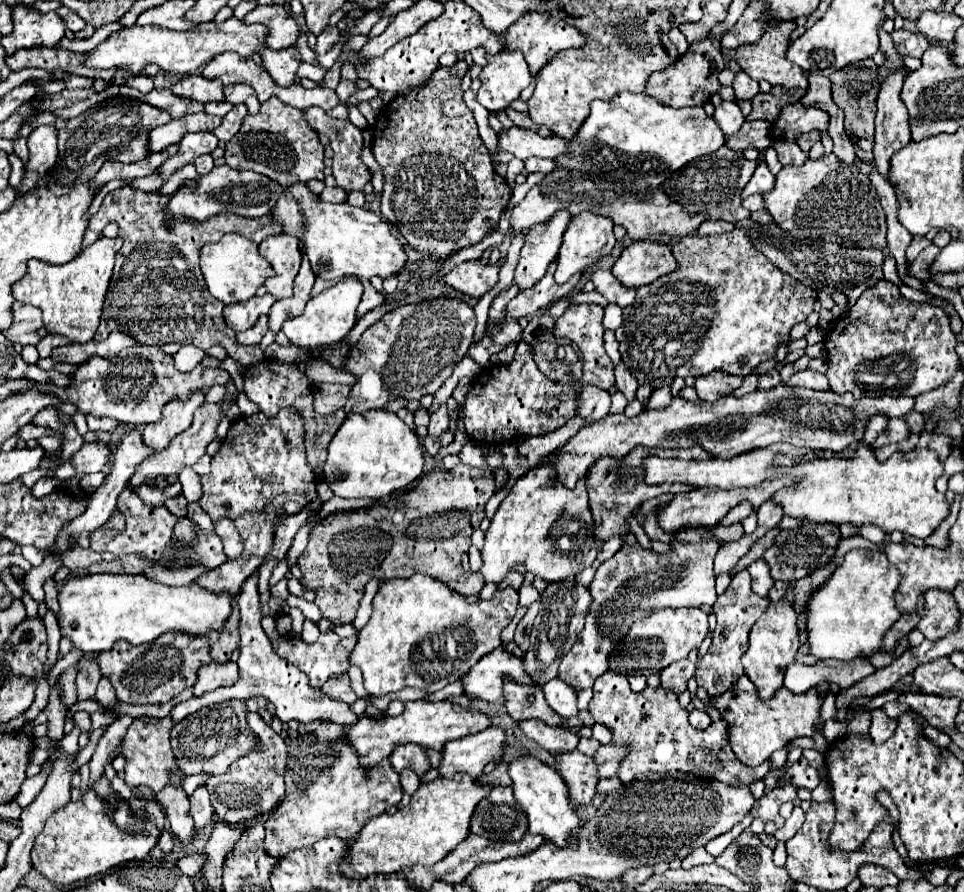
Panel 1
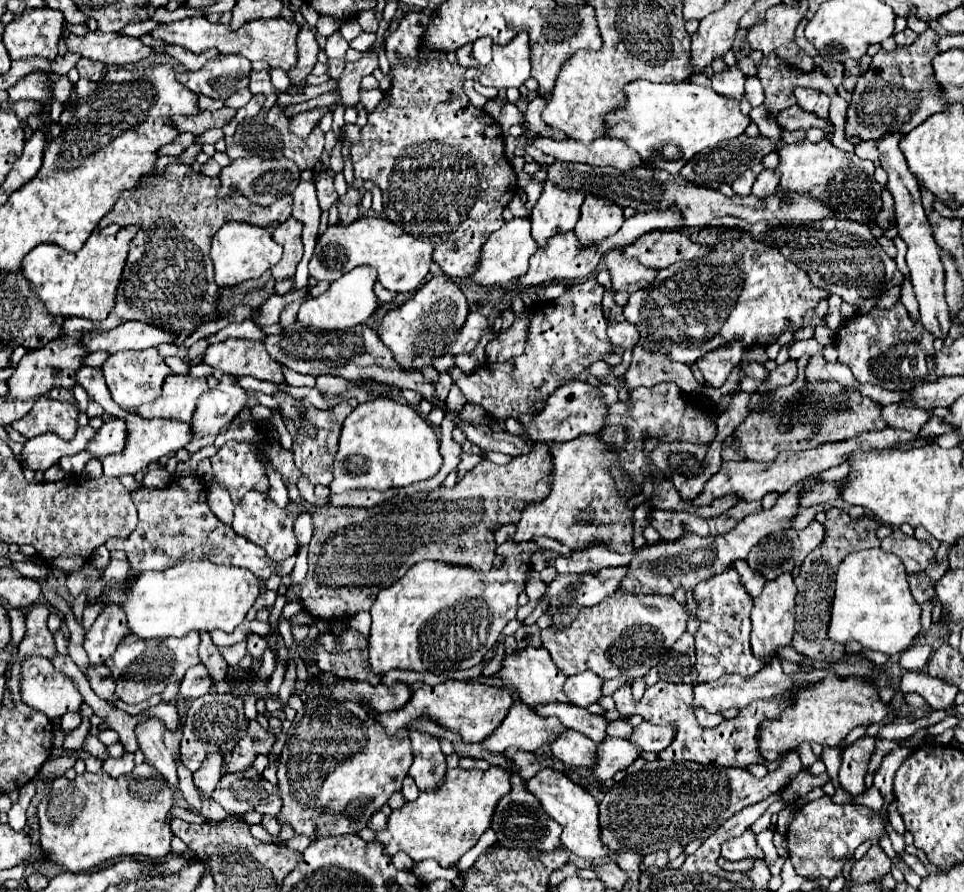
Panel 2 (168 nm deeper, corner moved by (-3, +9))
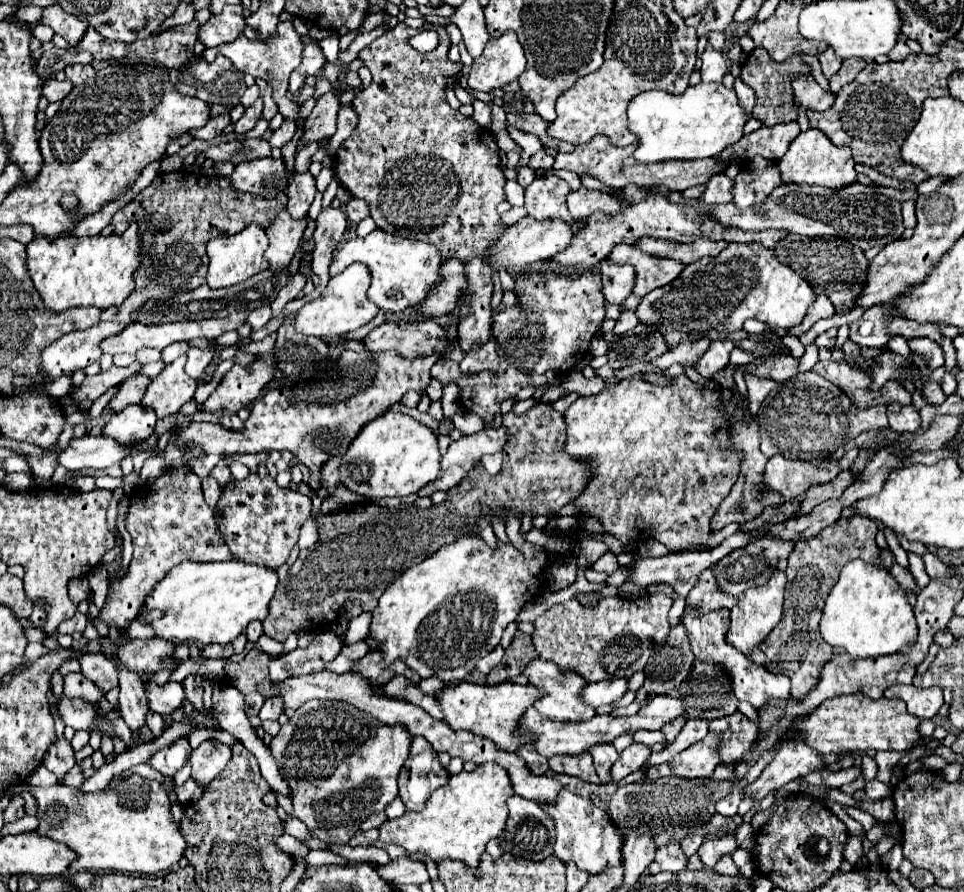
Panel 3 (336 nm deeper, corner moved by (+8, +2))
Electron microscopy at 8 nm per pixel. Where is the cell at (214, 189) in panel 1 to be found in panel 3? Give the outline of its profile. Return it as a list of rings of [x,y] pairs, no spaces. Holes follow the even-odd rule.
[[[260,158],[238,164],[230,176],[230,184],[238,192],[250,192],[270,200],[286,190],[288,178],[284,176],[284,164],[280,160]]]

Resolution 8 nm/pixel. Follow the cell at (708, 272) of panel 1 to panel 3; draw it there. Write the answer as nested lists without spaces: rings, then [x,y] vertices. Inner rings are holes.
[[[730,242],[716,258],[702,258],[684,266],[674,282],[646,294],[634,312],[640,322],[658,326],[670,346],[678,346],[700,338],[728,340],[732,332],[742,330],[748,318],[758,318],[772,328],[794,328],[804,320],[814,300],[816,294],[810,284],[780,264],[772,250],[756,242]]]

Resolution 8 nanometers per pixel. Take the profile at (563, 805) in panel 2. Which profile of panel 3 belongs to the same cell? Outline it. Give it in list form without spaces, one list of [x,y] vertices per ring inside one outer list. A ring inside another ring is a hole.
[[[564,788],[562,794],[558,794],[558,802],[552,802],[552,806],[542,806],[542,810],[554,820],[556,826],[554,854],[564,864],[574,862],[580,870],[586,870],[588,874],[596,874],[606,866],[620,864],[622,834],[612,826],[608,814],[598,806],[594,806],[590,800]]]

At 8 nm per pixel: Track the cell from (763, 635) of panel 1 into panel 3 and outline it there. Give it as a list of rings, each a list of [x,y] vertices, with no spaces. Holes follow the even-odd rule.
[[[774,572],[772,578],[764,586],[754,586],[738,596],[738,604],[730,610],[730,630],[728,630],[728,642],[734,644],[742,654],[750,654],[756,650],[770,630],[780,622],[782,618],[782,604],[784,604],[784,586],[786,586],[786,574]]]

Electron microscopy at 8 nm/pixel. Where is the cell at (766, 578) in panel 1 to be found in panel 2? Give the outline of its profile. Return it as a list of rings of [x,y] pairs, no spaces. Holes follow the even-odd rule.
[[[737,561],[733,563],[733,569],[739,573],[741,585],[745,587],[745,591],[753,597],[757,597],[761,593],[761,587],[765,585],[765,579],[761,579],[761,575],[757,575],[755,571],[749,571],[749,565],[745,561]]]

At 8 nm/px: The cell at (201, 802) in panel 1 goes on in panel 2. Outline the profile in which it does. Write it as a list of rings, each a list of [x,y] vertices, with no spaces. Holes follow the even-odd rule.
[[[211,753],[205,763],[193,773],[193,781],[197,787],[203,789],[205,795],[211,795],[215,785],[219,783],[219,779],[223,777],[223,763],[225,763],[225,757],[223,753]]]

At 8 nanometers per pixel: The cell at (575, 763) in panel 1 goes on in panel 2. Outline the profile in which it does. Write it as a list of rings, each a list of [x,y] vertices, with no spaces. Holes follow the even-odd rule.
[[[607,739],[601,747],[597,747],[597,767],[593,767],[593,777],[597,781],[613,779],[617,771],[627,769],[639,757],[641,747],[629,739]]]

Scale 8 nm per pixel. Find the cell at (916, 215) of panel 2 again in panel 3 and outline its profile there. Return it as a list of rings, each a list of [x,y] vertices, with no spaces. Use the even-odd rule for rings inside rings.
[[[910,338],[908,346],[910,346],[912,352],[922,354],[928,360],[930,368],[938,368],[938,366],[944,364],[944,352],[942,352],[940,344],[934,342],[934,340],[930,340],[930,338]]]

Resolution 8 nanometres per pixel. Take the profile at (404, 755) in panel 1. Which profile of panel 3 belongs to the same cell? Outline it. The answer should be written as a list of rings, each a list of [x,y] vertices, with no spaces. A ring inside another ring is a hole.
[[[414,736],[410,756],[398,776],[400,798],[408,810],[422,810],[430,794],[448,780],[446,768],[438,762],[436,750],[422,736]]]

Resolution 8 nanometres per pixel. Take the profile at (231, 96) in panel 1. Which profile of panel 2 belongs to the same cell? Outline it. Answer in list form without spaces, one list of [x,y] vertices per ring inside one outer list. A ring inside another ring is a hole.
[[[253,71],[251,73],[251,83],[249,83],[249,89],[253,93],[263,93],[267,97],[265,101],[265,109],[271,109],[277,101],[277,89],[273,87],[271,83],[271,77],[269,77],[269,71]]]

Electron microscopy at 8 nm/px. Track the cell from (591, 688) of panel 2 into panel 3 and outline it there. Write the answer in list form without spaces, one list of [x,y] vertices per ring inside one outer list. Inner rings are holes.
[[[614,678],[614,680],[602,680],[602,682],[592,682],[586,684],[586,690],[582,690],[582,702],[588,706],[606,706],[614,702],[616,698],[624,696],[626,692],[626,678]]]

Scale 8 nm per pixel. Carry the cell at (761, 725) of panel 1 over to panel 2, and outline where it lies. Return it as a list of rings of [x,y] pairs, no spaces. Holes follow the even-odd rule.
[[[829,677],[817,683],[817,687],[807,689],[805,693],[795,697],[793,707],[789,707],[777,721],[765,721],[761,725],[761,755],[769,761],[775,761],[801,743],[821,743],[827,747],[837,747],[851,729],[881,723],[887,713],[889,705],[881,701],[875,683],[863,679]]]

